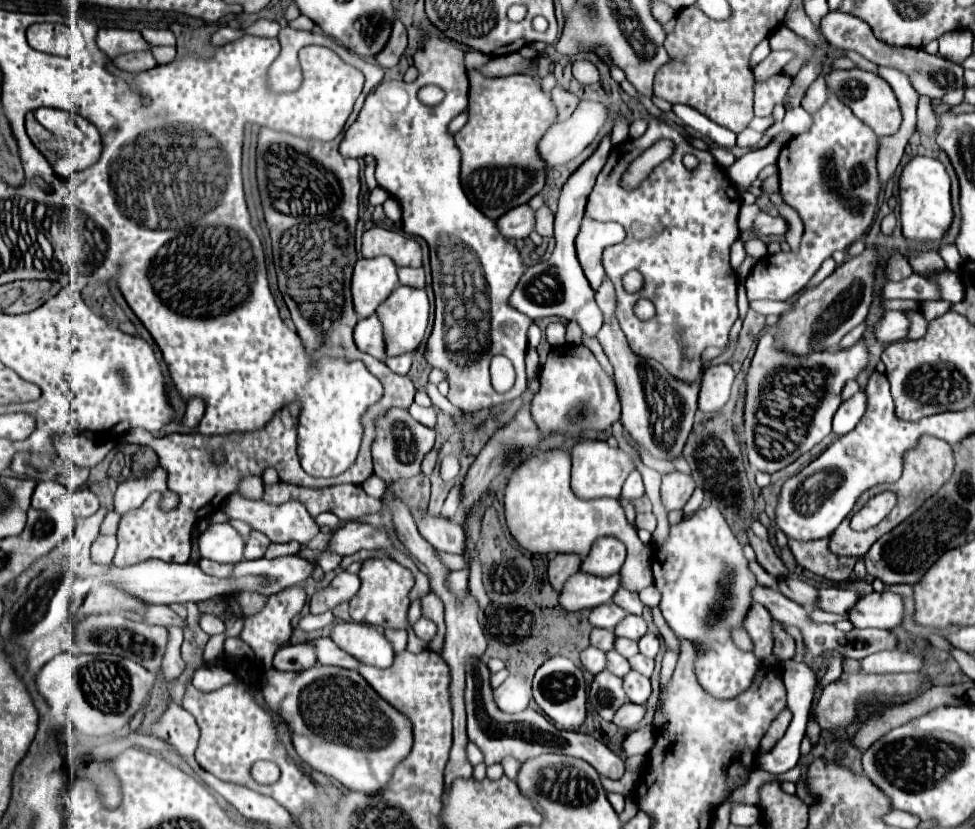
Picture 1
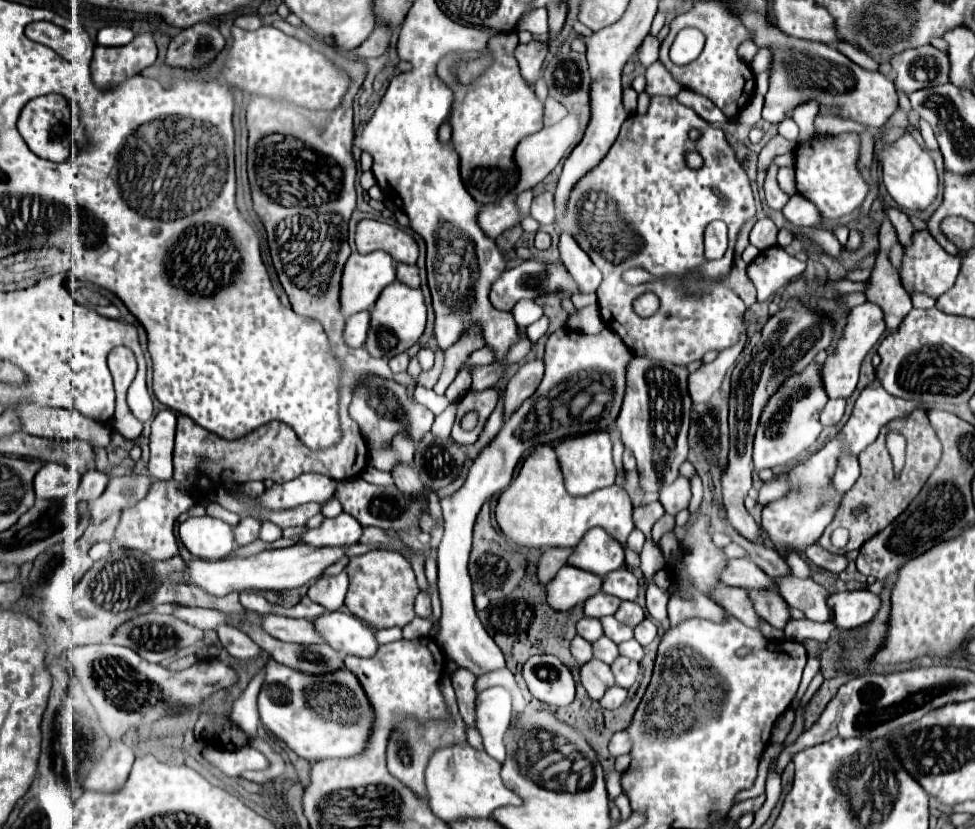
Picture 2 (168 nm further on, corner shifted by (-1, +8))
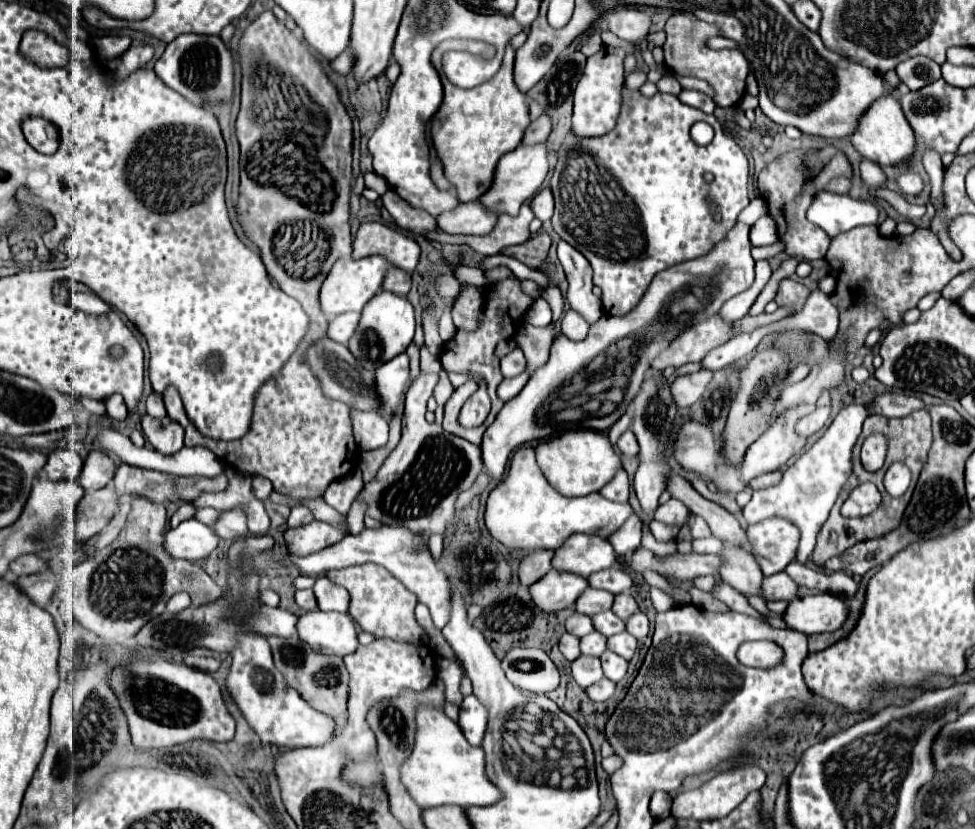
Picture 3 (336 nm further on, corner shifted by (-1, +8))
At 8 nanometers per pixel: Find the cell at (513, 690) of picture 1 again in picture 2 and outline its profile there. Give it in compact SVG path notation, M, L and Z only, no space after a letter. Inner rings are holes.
M489 687L477 697L477 729L483 737L485 751L497 761L507 757L503 735L509 727L511 703L511 691L505 687Z

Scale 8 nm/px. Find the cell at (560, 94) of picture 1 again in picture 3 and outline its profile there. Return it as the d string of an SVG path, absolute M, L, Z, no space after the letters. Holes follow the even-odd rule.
M541 115L539 119L535 119L535 121L529 125L529 129L525 131L521 143L523 143L523 145L543 143L543 141L547 141L549 133L551 133L551 121L549 121L547 115Z

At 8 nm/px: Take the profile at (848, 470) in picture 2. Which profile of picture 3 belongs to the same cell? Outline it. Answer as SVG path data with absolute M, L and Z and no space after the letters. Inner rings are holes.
M847 405L845 409L841 409L839 415L823 433L823 437L809 451L805 451L793 465L785 469L783 481L777 487L753 491L751 501L743 507L743 517L747 523L759 523L765 521L767 517L783 517L795 523L801 533L795 561L801 565L807 563L815 547L819 525L827 521L841 485L851 475L851 449L861 433L861 425L865 419L867 419L865 405Z

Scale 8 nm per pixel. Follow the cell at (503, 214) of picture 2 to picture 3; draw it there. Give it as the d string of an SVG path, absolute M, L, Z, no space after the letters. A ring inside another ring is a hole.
M459 203L455 209L435 217L441 231L449 235L483 235L493 229L497 215L487 213L481 203Z

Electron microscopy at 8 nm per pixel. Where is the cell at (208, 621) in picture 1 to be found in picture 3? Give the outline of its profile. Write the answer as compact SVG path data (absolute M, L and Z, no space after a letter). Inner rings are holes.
M239 635L239 643L235 647L235 651L231 653L233 663L227 675L227 693L231 695L231 699L235 701L235 705L239 707L239 711L243 713L245 721L251 725L251 729L261 737L263 743L271 743L283 749L295 749L295 747L319 747L325 745L335 729L335 723L331 721L331 717L311 709L307 705L307 701L303 701L303 697L299 697L299 693L295 689L291 689L285 681L283 675L275 669L273 659L271 659L271 649L265 637L259 635Z

